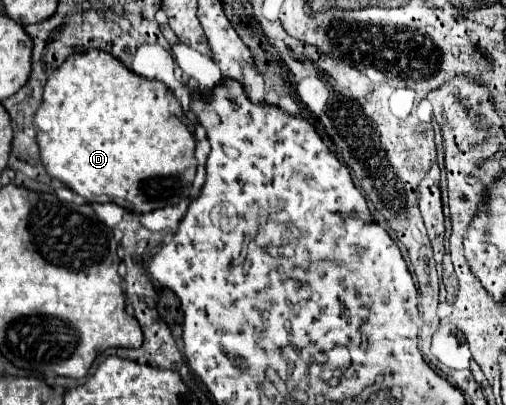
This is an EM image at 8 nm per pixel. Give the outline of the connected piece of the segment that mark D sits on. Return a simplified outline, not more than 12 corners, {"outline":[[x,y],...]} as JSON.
{"outline":[[107,51],[35,113],[47,173],[89,203],[189,197],[185,111]]}

